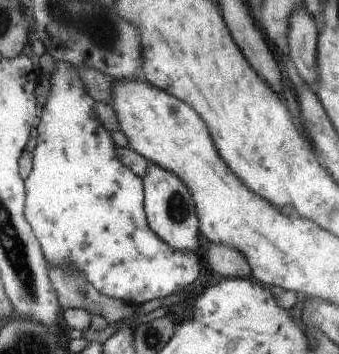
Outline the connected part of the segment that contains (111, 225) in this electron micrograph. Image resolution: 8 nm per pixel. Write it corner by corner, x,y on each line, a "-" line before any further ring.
55,60
55,65
50,76
50,94
44,105
44,110
41,113
38,125
34,130
34,133
37,134
37,145
32,152
33,168
29,177
24,180
26,185
25,219
27,219
27,223
31,226
45,259
47,259
51,265
57,265
57,267
65,267
67,261
73,263
73,266
85,275
85,279
87,279
99,293
133,305
141,306
146,301
154,299
154,297
163,297
180,292
181,289
193,283
193,281
197,279
199,273
201,273
199,270
199,258
195,253
189,253
189,251
171,251
171,247
165,245
165,243
151,231
144,210
143,181
140,177
137,177
136,173
133,173
131,169
123,165
123,163
117,159
117,153
115,153
116,145
111,138
111,134
97,121
97,117
95,117
95,101
91,95
83,89
83,83
81,83
79,77
77,77
75,66

